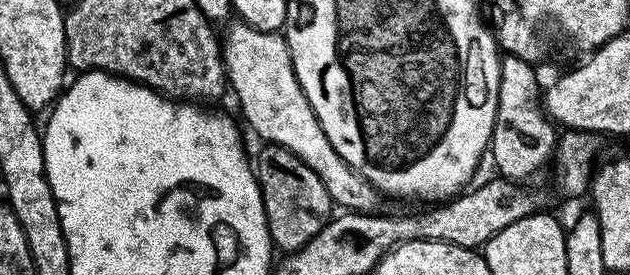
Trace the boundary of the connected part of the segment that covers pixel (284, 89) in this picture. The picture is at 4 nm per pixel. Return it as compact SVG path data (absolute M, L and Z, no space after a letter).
M235 21L221 40L222 62L226 64L226 78L229 90L234 91L242 106L246 123L266 143L275 143L296 153L324 181L331 200L339 208L360 215L377 215L383 210L383 196L373 183L352 170L348 161L332 149L332 141L324 133L304 89L294 72L290 47L285 34L277 31L262 32L252 25Z

